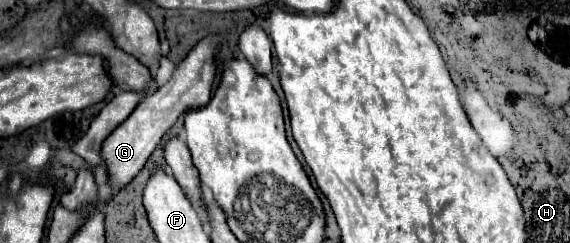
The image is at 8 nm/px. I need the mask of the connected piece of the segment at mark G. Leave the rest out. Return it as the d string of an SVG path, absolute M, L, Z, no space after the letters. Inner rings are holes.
M216 36L204 38L190 54L188 58L174 70L172 78L158 88L154 94L148 94L134 112L104 140L100 148L100 156L104 160L106 172L108 172L108 184L110 184L110 196L122 190L134 176L144 168L146 160L158 146L160 138L172 128L172 124L178 120L178 116L184 110L204 106L210 100L210 90L214 82L214 46L218 44Z

